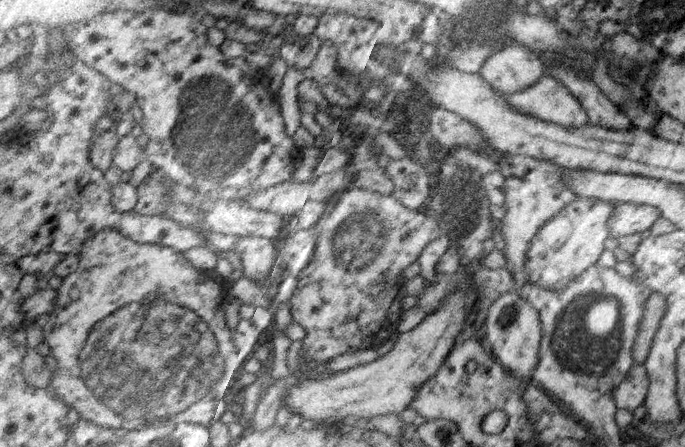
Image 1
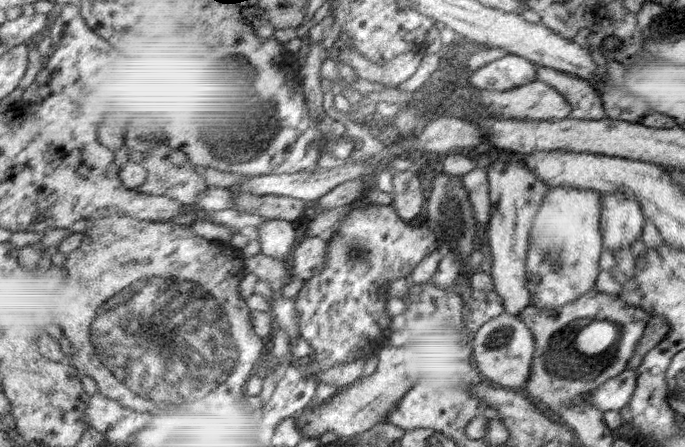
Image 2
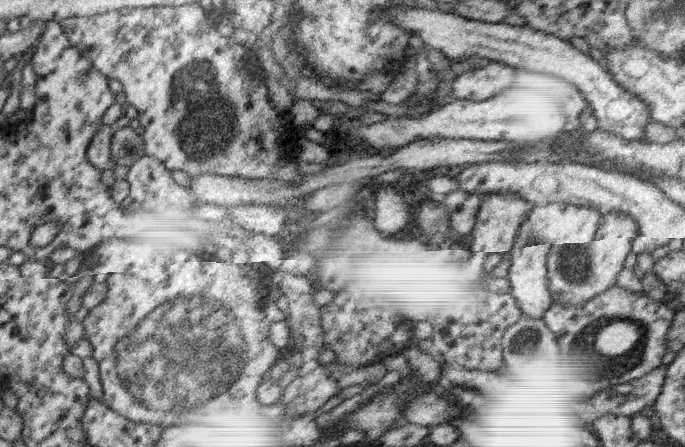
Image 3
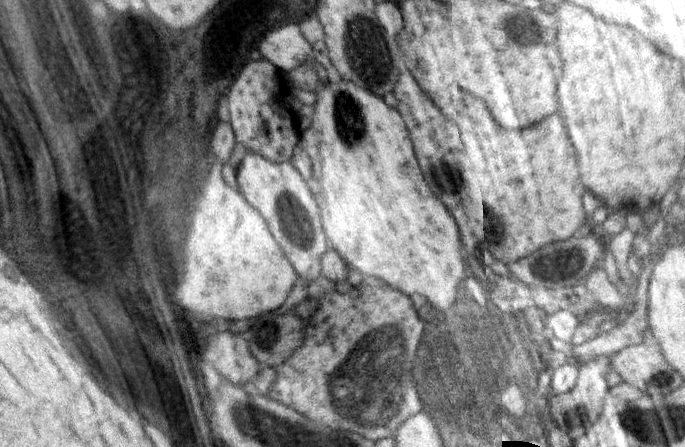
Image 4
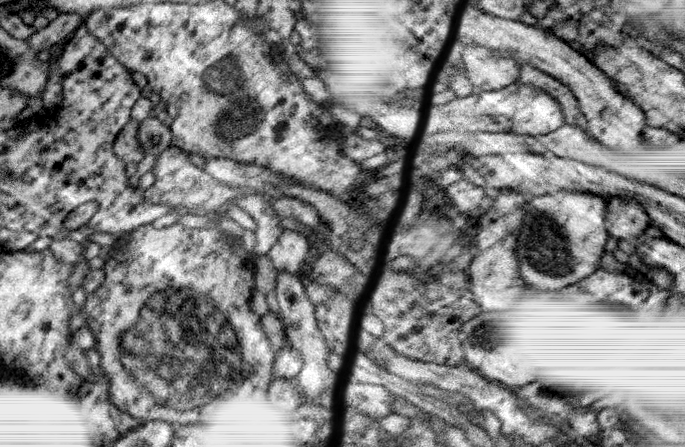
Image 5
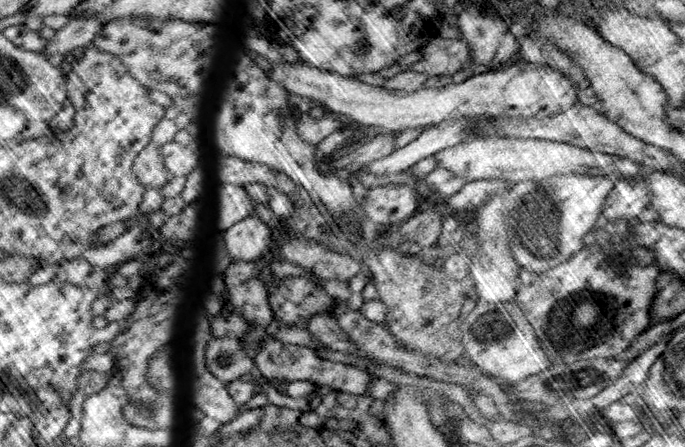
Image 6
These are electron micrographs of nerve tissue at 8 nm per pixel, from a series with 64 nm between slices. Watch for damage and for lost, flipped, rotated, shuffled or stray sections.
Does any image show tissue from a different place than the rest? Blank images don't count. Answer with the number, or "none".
4

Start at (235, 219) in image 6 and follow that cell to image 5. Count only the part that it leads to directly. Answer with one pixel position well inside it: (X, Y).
(268, 231)

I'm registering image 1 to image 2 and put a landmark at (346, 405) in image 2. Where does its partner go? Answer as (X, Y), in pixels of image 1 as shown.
(355, 386)

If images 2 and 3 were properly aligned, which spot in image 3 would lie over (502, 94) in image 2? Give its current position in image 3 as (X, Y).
(486, 108)

